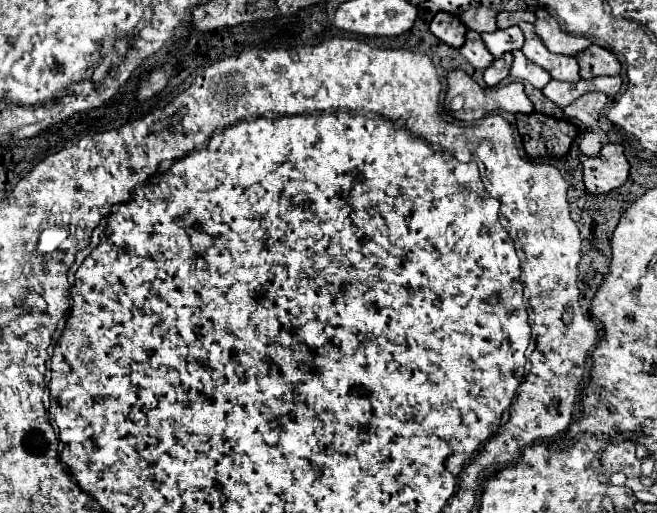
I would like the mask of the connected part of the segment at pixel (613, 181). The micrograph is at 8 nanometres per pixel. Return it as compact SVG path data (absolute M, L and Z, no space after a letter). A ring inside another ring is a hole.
M608 143L602 147L598 157L580 155L580 163L584 167L584 185L588 193L594 189L602 189L600 193L608 193L628 179L628 161L624 157L624 149L618 143Z

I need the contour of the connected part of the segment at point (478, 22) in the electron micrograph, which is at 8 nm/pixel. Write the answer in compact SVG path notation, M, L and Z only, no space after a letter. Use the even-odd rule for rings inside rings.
M474 7L464 11L464 15L460 15L460 21L476 31L476 33L494 33L496 27L496 11L486 9L486 7Z

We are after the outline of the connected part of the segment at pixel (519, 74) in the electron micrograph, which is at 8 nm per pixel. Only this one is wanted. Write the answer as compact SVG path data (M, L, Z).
M516 51L514 53L514 63L512 63L512 69L510 69L510 75L516 79L516 81L528 81L532 83L536 89L542 89L546 87L546 83L550 81L550 73L534 63L530 63L522 51Z

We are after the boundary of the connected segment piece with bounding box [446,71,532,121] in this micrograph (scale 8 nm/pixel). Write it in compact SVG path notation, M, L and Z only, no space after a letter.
M450 71L446 101L456 95L464 97L464 107L454 113L454 117L460 121L476 121L492 111L532 113L532 103L524 93L522 83L484 89L476 81L472 81L464 71Z

